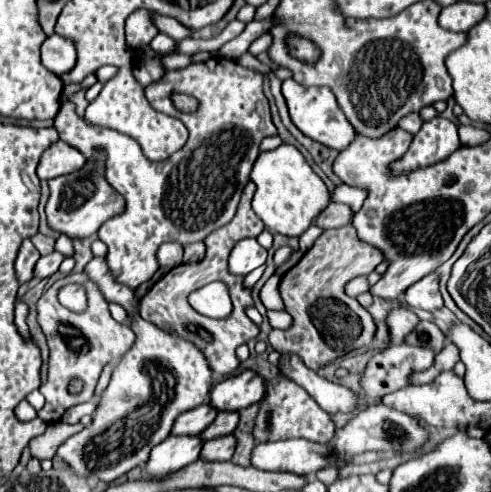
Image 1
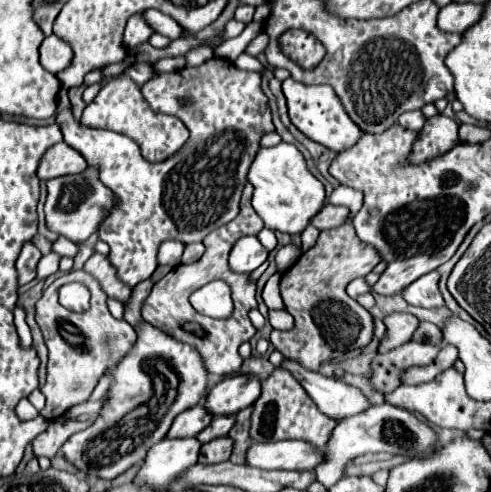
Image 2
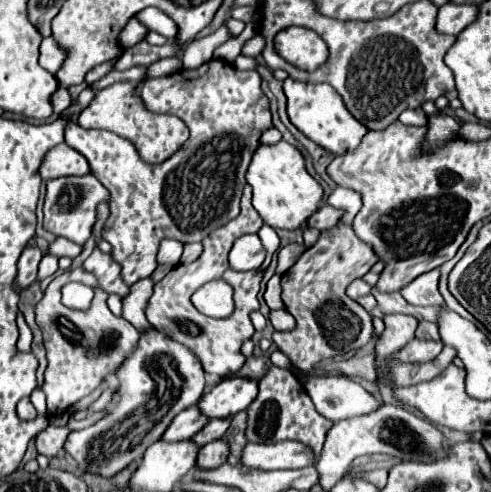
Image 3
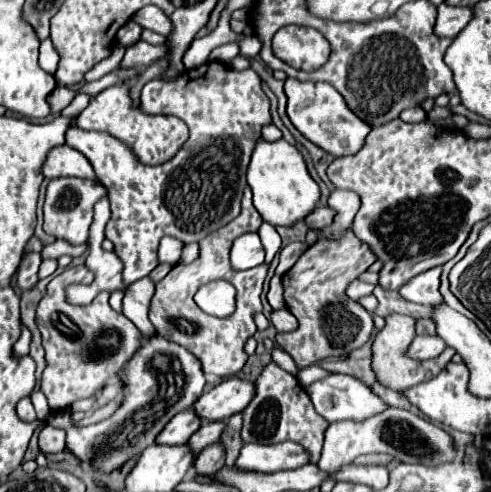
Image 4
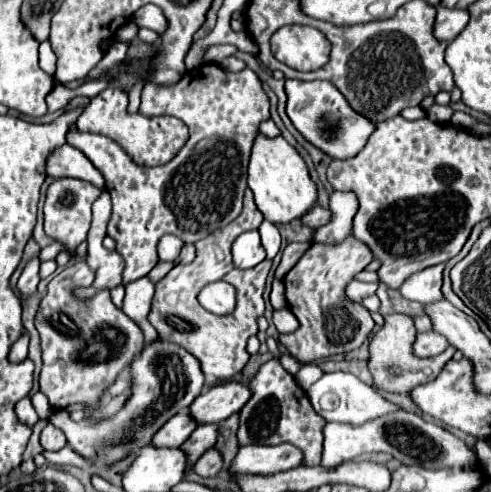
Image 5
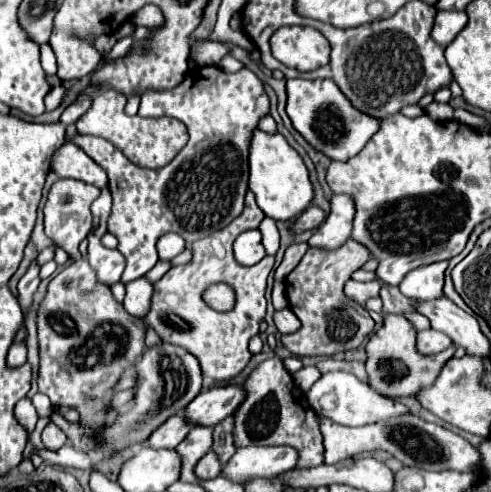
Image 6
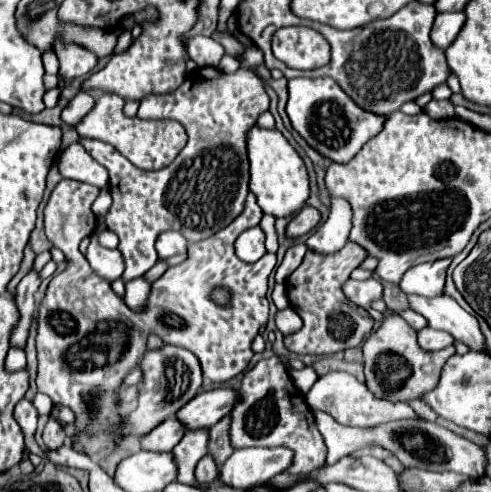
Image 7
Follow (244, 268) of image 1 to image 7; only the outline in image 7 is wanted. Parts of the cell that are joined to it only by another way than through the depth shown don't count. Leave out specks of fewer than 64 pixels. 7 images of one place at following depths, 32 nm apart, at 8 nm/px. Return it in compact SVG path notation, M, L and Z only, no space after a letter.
M252 226L244 234L238 236L238 240L236 240L236 254L244 262L256 262L256 260L260 260L266 254L264 240L266 240L264 230L260 226Z

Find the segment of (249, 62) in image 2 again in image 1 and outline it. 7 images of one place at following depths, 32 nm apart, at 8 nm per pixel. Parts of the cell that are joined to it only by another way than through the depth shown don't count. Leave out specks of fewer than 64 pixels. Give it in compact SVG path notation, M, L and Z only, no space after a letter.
M246 52L241 57L237 59L237 62L243 66L262 74L267 74L271 72L271 68L268 65L262 64L256 57L252 56L249 52Z

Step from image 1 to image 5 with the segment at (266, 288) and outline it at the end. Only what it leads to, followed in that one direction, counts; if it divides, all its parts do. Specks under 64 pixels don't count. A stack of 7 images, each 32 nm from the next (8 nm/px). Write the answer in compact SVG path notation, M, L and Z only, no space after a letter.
M274 278L274 282L272 282L270 302L272 302L274 310L282 310L282 308L286 308L286 298L284 298L284 284L282 284L282 280L278 280L278 278Z

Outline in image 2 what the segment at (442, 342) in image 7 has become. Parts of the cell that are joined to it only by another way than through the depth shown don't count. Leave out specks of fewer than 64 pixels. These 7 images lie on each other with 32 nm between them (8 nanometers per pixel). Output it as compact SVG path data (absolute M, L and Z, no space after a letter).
M408 342L400 348L394 348L386 356L378 356L372 360L372 386L378 392L392 392L400 386L398 374L408 366L426 366L440 352L438 344L430 342Z

